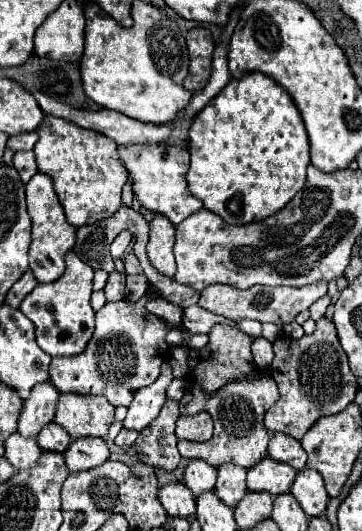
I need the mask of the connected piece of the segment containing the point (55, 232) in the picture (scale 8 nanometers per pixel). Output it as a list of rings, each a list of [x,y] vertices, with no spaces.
[[[36,173],[28,183],[26,183],[26,203],[28,203],[28,213],[32,219],[32,245],[30,245],[30,269],[36,277],[38,283],[52,283],[56,281],[64,269],[64,257],[68,251],[74,247],[76,239],[76,229],[66,221],[64,209],[54,193],[52,179],[44,173]]]

